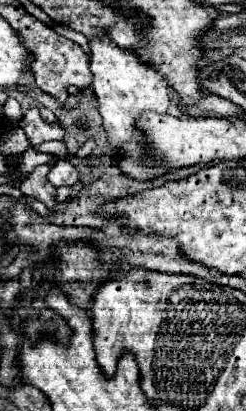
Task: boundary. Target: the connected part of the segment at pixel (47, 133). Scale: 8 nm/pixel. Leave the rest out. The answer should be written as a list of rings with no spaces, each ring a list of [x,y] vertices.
[[[32,107],[24,113],[20,127],[24,129],[30,145],[40,145],[44,141],[62,141],[62,137],[64,137],[64,127],[60,123],[54,123],[54,125],[44,123],[36,107]]]

